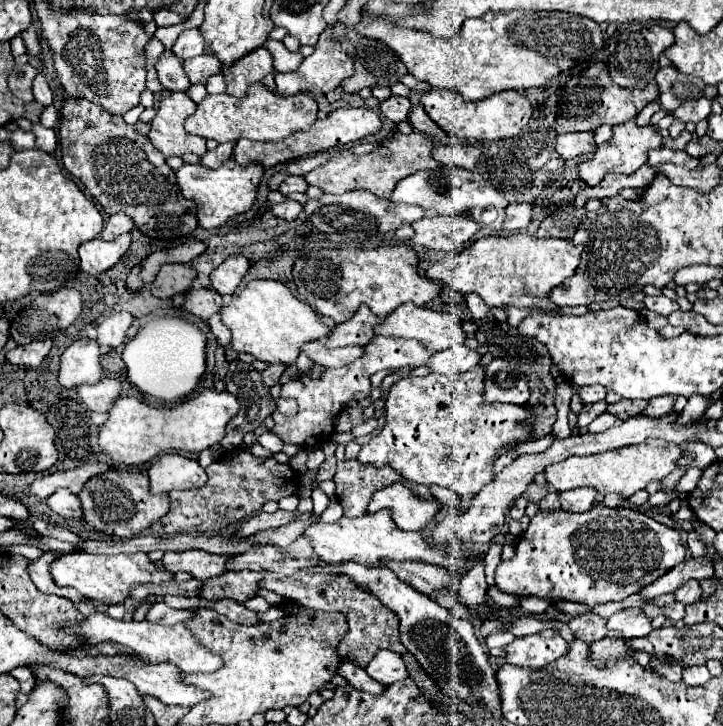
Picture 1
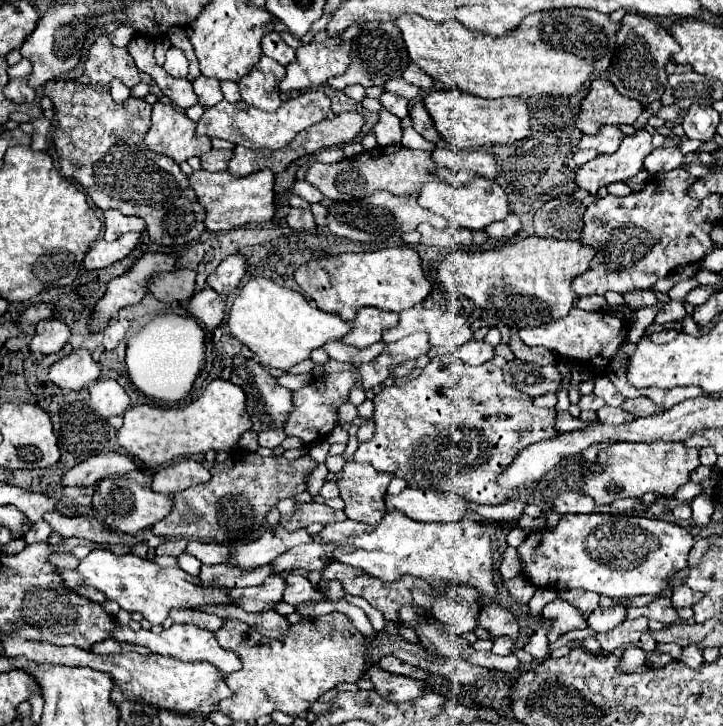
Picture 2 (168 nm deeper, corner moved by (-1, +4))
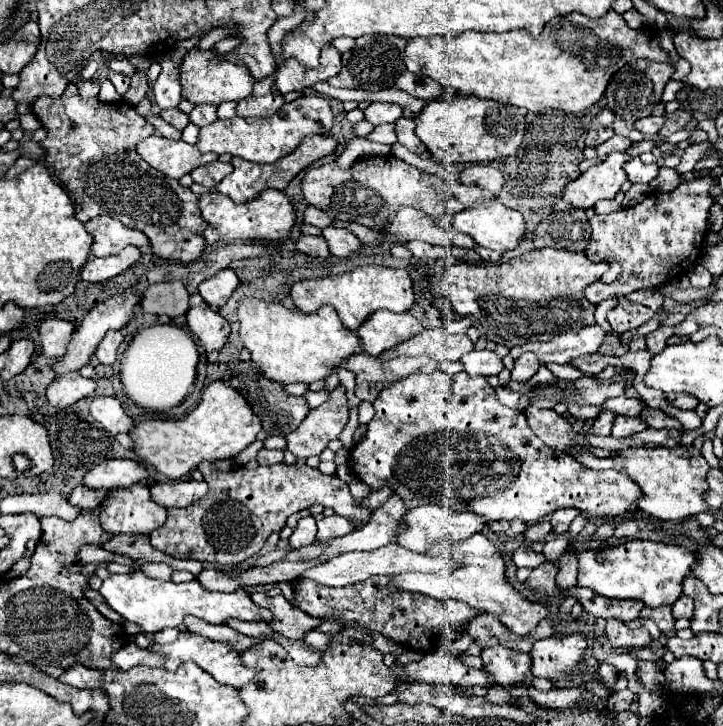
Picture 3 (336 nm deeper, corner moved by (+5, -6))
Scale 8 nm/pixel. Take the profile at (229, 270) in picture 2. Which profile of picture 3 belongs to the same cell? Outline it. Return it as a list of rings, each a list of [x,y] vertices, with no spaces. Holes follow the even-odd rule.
[[[225,268],[215,276],[211,276],[209,280],[203,280],[199,286],[199,294],[213,310],[219,310],[231,298],[237,286],[239,286],[237,274],[231,268]]]

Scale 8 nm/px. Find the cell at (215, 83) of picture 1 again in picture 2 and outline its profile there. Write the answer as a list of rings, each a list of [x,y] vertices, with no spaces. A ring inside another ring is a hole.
[[[221,82],[221,90],[223,90],[225,100],[229,100],[229,102],[239,102],[241,100],[237,82]]]

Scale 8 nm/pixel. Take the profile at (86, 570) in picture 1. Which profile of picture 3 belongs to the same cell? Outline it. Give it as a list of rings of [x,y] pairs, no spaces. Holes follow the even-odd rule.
[[[141,570],[135,574],[111,574],[101,590],[107,604],[119,612],[125,620],[139,624],[145,632],[161,632],[165,628],[179,628],[183,624],[185,616],[197,616],[205,622],[213,624],[225,624],[229,618],[239,620],[273,620],[273,614],[267,608],[257,606],[251,600],[249,590],[241,588],[237,592],[209,592],[205,590],[197,580],[189,584],[175,584],[175,582],[163,582],[155,578],[147,578]]]

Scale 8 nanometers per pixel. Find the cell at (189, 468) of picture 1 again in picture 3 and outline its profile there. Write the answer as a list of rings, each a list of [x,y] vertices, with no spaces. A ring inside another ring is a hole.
[[[173,480],[151,486],[151,498],[163,508],[185,508],[205,496],[207,484],[195,480]]]

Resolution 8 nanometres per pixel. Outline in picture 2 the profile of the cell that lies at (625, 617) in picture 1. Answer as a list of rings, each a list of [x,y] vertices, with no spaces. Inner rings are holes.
[[[669,596],[659,598],[659,600],[655,600],[653,604],[643,606],[643,608],[629,608],[625,620],[633,620],[633,618],[639,618],[639,616],[647,616],[649,620],[659,620],[659,622],[663,622],[665,626],[677,622],[677,612],[675,612],[675,608],[671,606],[671,598],[669,598]]]

